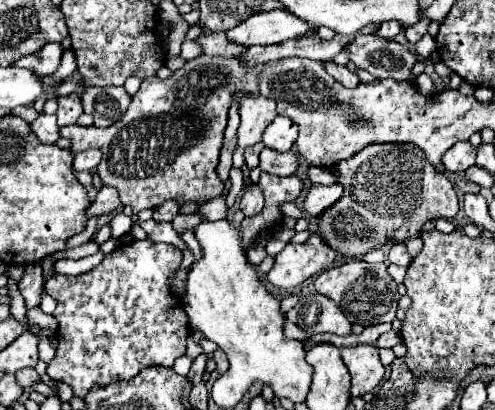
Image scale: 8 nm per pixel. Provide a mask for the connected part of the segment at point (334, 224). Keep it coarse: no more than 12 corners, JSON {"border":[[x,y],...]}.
{"border":[[415,144],[335,166],[345,196],[319,234],[367,254],[455,218],[445,174]]}

